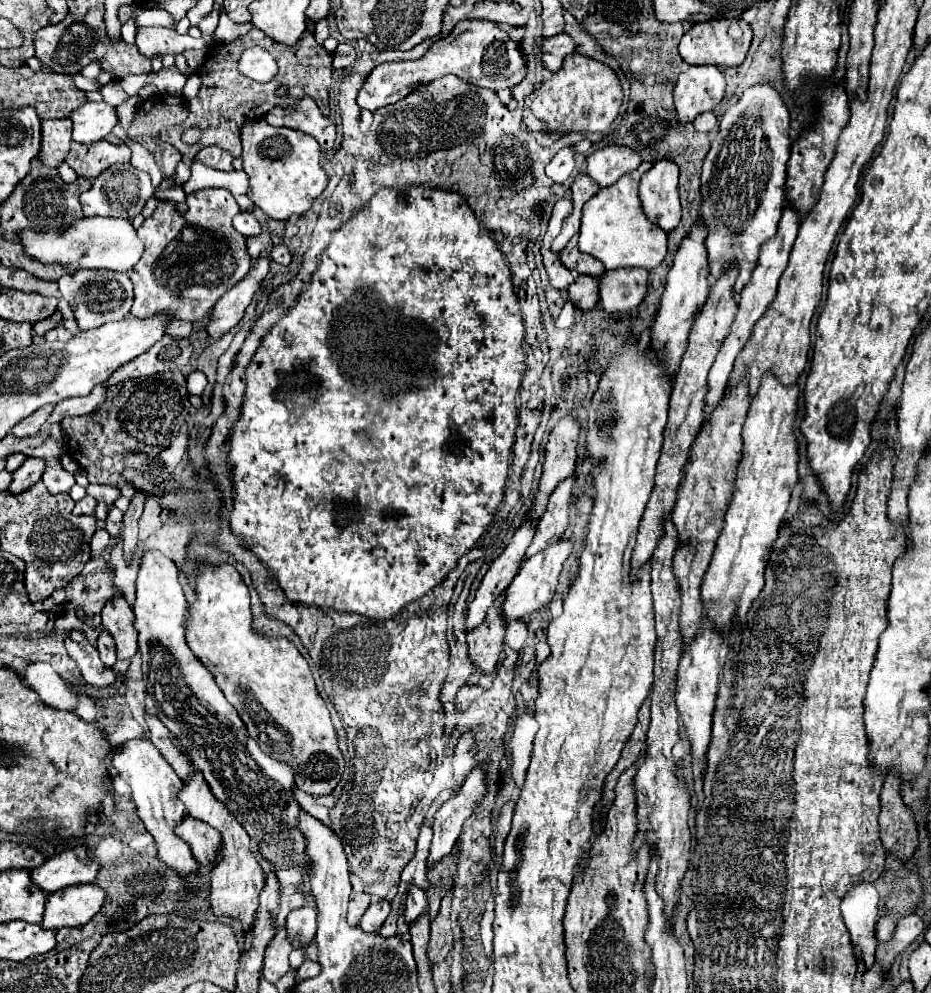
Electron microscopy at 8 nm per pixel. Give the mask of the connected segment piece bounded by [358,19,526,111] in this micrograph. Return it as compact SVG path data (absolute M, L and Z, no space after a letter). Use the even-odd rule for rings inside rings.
M466 19L466 21L460 21L450 31L450 35L432 43L432 47L424 53L422 59L384 63L384 65L376 67L372 71L372 75L364 81L364 85L358 93L358 105L360 105L360 109L376 111L380 107L386 107L386 105L392 105L392 103L404 99L418 85L430 83L448 73L454 73L456 77L460 77L462 81L466 81L470 85L500 91L500 89L520 83L526 77L526 61L520 51L520 45L510 41L508 33L504 33L496 23Z

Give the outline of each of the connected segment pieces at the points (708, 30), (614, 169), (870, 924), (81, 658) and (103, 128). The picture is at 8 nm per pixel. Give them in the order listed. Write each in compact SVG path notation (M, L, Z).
M718 19L692 25L680 41L680 57L688 65L716 65L716 67L734 67L746 59L748 47L752 41L752 29L742 19Z
M604 147L588 155L586 175L592 177L600 187L614 185L622 175L634 171L640 165L640 155L628 147Z
M859 883L848 891L840 903L842 919L852 935L852 943L862 949L865 971L874 964L874 949L878 945L875 937L878 917L878 891L873 883Z
M78 631L70 633L66 639L66 649L68 649L70 657L78 663L82 677L88 685L106 687L106 685L112 685L116 681L116 675L112 673L112 669L106 669L100 663L96 647L92 647L82 633L78 633Z
M88 101L76 111L72 111L70 121L74 125L72 139L76 143L82 143L82 145L96 143L96 141L102 141L116 125L116 109L104 101L100 103Z

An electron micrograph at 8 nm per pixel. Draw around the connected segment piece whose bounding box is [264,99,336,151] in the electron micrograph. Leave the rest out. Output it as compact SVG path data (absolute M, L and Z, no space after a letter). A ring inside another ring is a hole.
M304 99L288 109L274 107L264 119L270 125L282 125L312 135L320 143L322 151L332 149L336 139L336 125L320 115L320 109L316 107L316 103L312 103L312 99Z

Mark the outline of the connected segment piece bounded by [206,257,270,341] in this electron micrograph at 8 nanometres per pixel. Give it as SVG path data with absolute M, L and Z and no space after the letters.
M260 257L256 261L254 269L216 303L216 307L212 309L210 321L206 325L206 331L208 331L210 339L218 341L244 317L244 311L250 305L252 295L256 293L256 289L260 287L260 281L268 273L268 265L270 265L270 261Z

